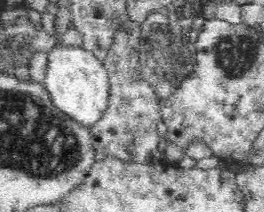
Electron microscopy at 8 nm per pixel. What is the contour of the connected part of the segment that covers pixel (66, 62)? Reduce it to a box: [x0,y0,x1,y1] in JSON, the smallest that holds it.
[44,47,111,127]

